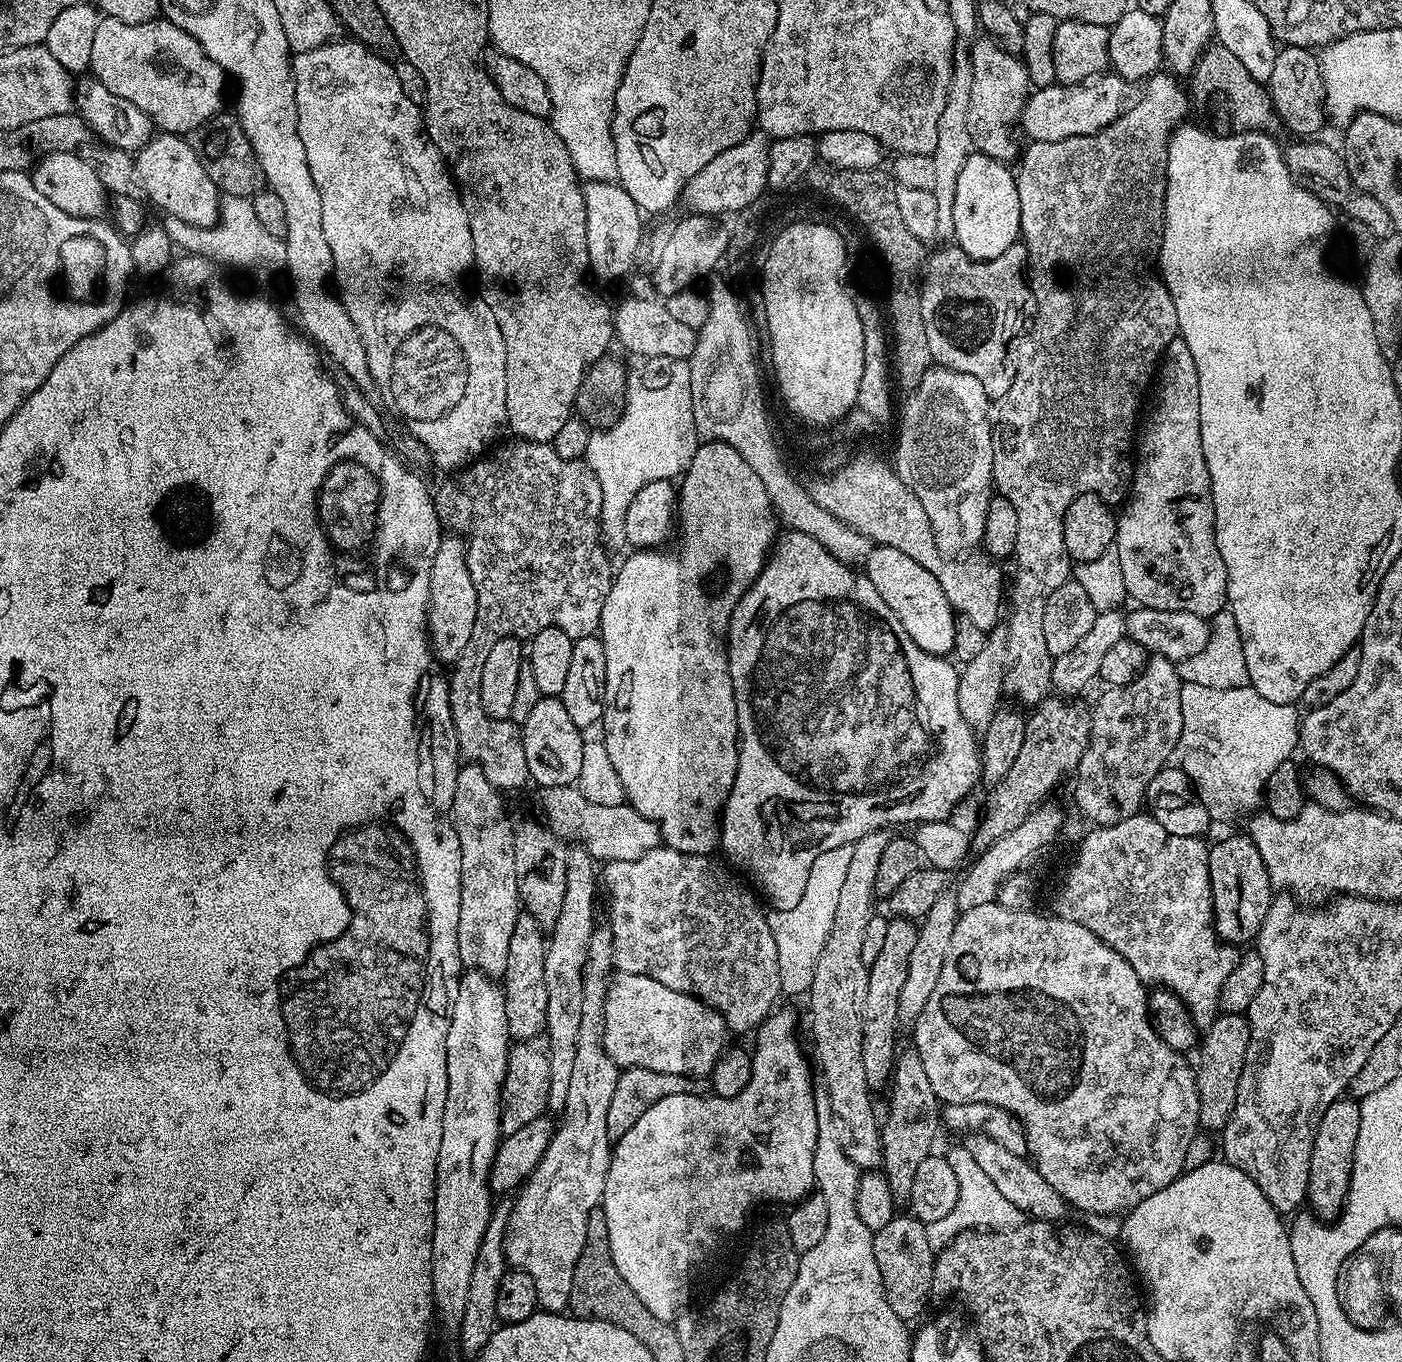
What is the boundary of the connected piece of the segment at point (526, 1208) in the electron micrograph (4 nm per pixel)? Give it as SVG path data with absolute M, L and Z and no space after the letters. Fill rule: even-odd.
M588 1030L581 1031L578 1038L578 1055L574 1058L574 1071L570 1077L570 1090L568 1091L568 1102L566 1111L563 1113L564 1125L557 1127L552 1133L552 1140L548 1143L548 1148L544 1152L543 1158L538 1162L538 1166L532 1172L532 1175L524 1181L515 1197L516 1204L511 1205L512 1213L508 1219L508 1229L504 1239L504 1253L508 1259L509 1265L513 1269L530 1274L534 1282L534 1290L538 1290L538 1305L546 1312L563 1313L570 1302L570 1282L574 1282L574 1266L578 1262L578 1254L582 1254L582 1246L586 1246L586 1218L590 1218L590 1210L594 1210L604 1199L604 1187L606 1186L606 1174L612 1161L613 1145L608 1138L608 1127L606 1126L606 1110L608 1109L608 1100L614 1098L614 1086L618 1086L618 1078L621 1069L617 1068L615 1062L604 1053L604 1042L599 1035L591 1036Z

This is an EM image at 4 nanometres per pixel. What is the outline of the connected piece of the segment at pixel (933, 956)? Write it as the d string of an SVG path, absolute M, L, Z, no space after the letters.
M945 894L938 897L934 906L930 906L930 910L919 921L918 942L914 942L914 950L910 954L910 966L906 966L906 983L898 993L898 1018L901 1025L915 1025L922 1010L926 1010L926 1002L930 1002L930 994L934 994L934 986L938 986L938 978L942 974L942 962L946 962L946 950L950 950L950 938L954 938L954 926L960 914L955 894Z

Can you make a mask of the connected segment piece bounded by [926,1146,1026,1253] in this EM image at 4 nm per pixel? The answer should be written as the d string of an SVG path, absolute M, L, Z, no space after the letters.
M967 1147L947 1149L946 1152L950 1166L954 1169L954 1174L958 1177L958 1203L946 1218L938 1218L938 1222L930 1222L926 1225L926 1239L930 1241L932 1251L941 1252L949 1242L958 1234L973 1230L1007 1230L1018 1228L1025 1223L1026 1214L986 1178L978 1162L968 1153Z

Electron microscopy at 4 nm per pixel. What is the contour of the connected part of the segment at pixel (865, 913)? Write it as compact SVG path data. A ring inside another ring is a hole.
M881 830L866 834L852 845L854 855L850 858L838 906L834 909L834 926L830 926L830 938L826 938L822 954L818 954L814 982L806 996L812 1011L812 1040L828 1079L826 1091L836 1137L842 1150L846 1150L846 1156L861 1170L876 1170L884 1163L880 1141L882 1124L878 1118L876 1121L876 1112L872 1109L873 1093L866 1082L866 1066L862 1064L862 1006L866 1002L868 981L868 965L862 962L862 938L874 914L872 900L877 899L874 878L889 839L889 833Z

